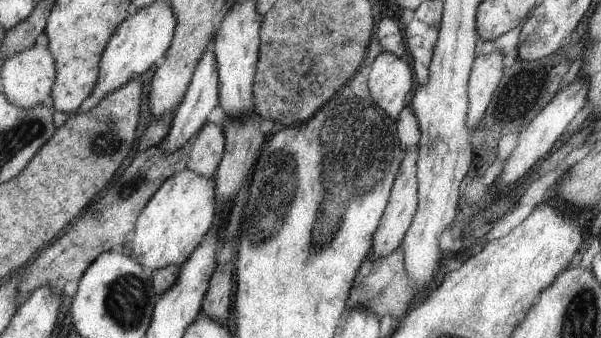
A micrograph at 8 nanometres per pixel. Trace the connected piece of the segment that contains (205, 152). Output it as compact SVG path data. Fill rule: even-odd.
M214 122L205 124L188 146L182 166L213 178L225 149L222 128Z

